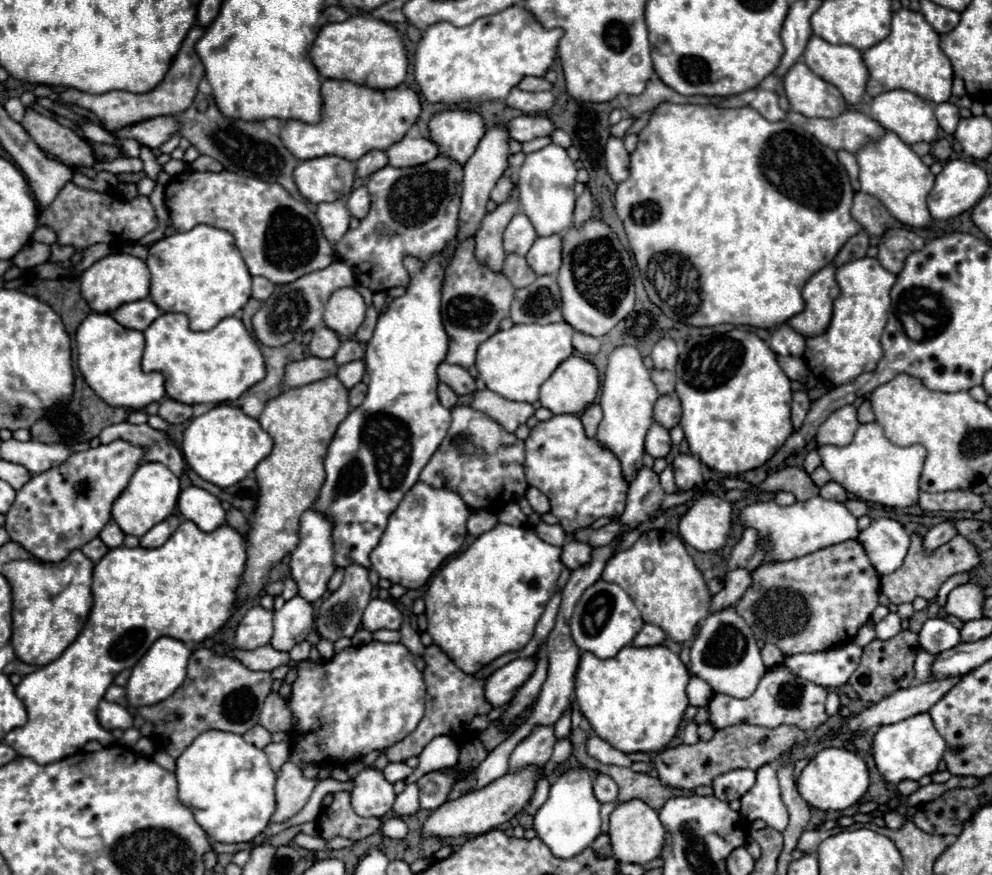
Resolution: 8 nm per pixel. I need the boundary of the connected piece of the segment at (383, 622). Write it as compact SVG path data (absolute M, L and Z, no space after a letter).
M374 598L368 608L364 610L362 626L370 632L386 628L386 630L398 630L402 624L402 612L390 602L390 600L380 600Z

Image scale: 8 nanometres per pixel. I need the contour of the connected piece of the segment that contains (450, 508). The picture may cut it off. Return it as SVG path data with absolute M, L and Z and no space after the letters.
M418 480L390 514L380 544L370 554L372 568L380 578L390 580L392 584L400 584L410 590L422 588L440 564L462 548L470 512L472 510L464 504L458 492L452 492L450 488L432 488Z

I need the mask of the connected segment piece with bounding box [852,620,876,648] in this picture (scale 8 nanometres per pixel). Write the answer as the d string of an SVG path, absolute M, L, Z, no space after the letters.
M870 620L870 622L866 622L866 624L858 630L858 634L856 634L856 638L854 638L852 642L864 648L864 646L868 646L874 638L876 638L876 634L874 634L874 624L872 624L872 620Z

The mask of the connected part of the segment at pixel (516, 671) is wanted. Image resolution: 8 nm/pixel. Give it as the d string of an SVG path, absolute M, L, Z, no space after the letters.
M516 658L506 666L498 668L492 676L488 676L484 684L484 698L494 708L508 704L516 694L516 690L530 678L534 666L536 666L534 658Z

